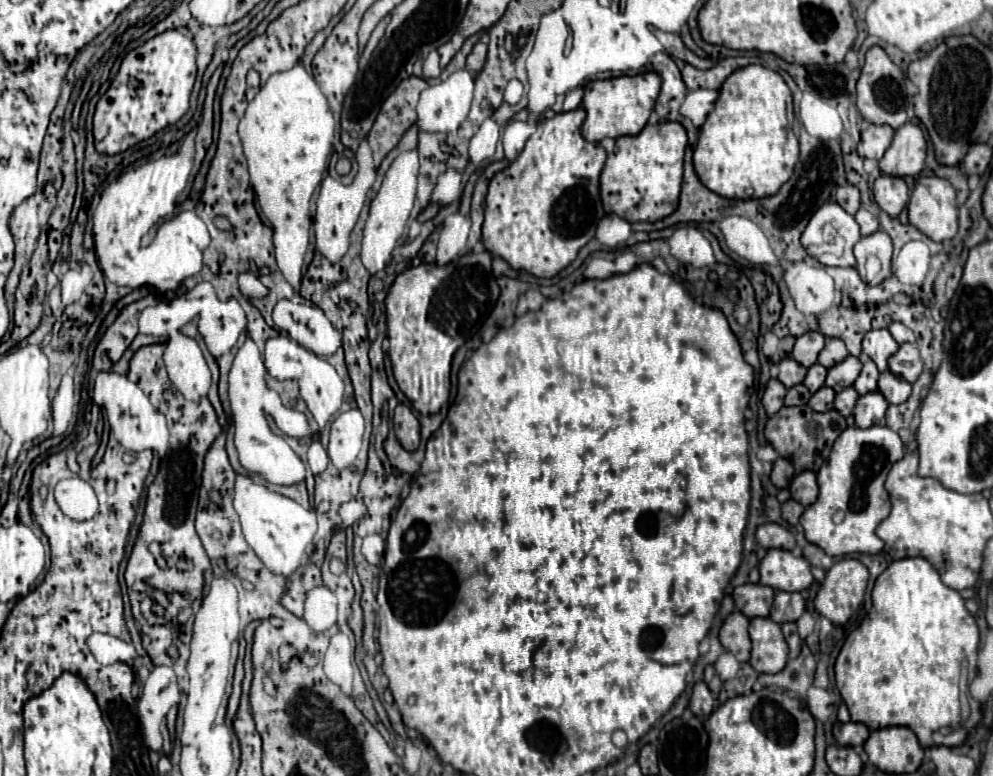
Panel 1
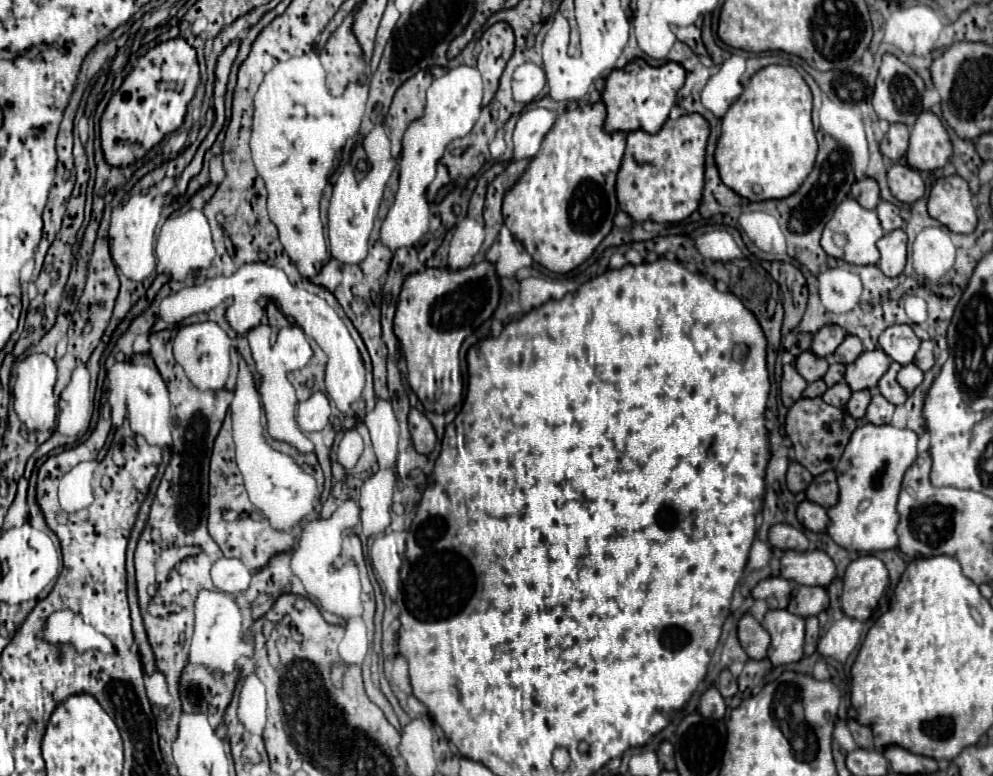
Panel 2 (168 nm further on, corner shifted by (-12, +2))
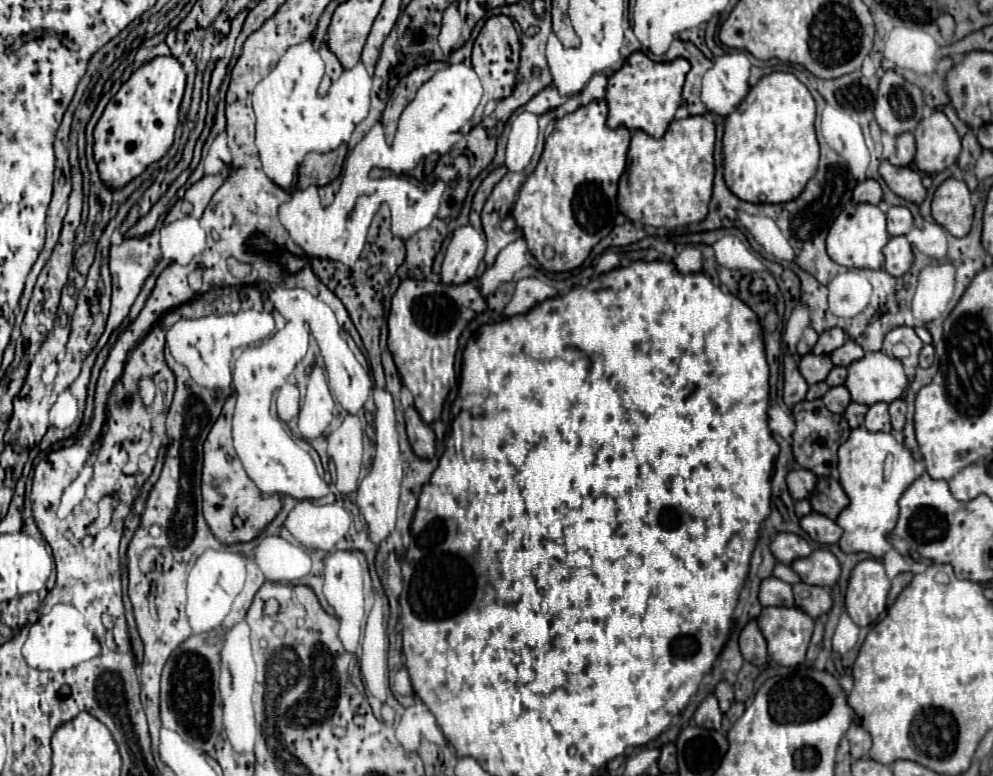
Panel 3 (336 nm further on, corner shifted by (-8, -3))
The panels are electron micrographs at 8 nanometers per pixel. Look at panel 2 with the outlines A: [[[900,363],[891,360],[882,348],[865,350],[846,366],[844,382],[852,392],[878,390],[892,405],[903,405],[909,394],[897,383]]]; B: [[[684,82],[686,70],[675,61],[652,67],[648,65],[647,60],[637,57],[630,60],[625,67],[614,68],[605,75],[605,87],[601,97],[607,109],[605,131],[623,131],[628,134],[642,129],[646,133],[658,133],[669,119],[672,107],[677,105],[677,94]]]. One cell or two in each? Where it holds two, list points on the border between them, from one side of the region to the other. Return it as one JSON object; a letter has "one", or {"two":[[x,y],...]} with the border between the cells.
{"A":{"two":[[891,360],[887,370],[879,379],[876,389]]},"B":"one"}

